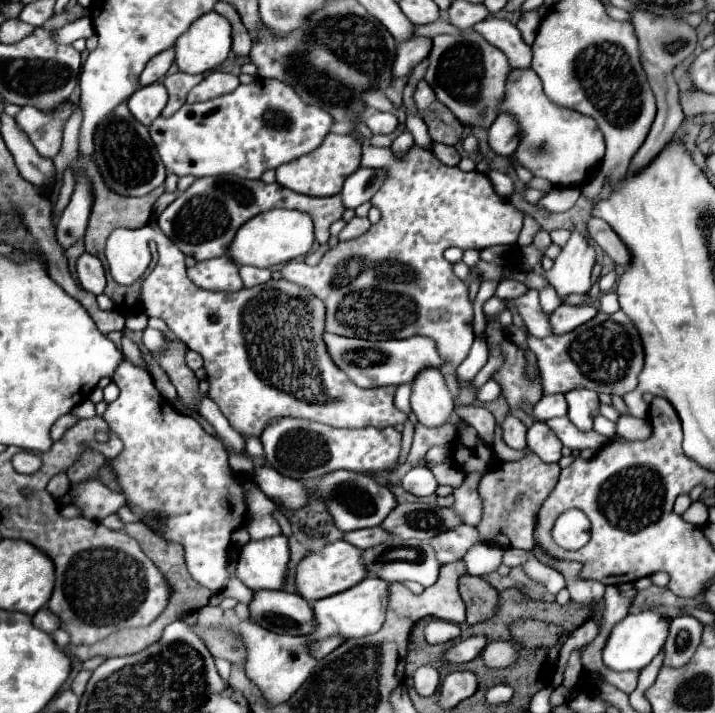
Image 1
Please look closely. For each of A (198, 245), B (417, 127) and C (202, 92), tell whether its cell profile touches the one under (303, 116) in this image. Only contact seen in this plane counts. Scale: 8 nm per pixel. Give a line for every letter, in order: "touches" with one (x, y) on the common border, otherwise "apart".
A: touches (229, 174)
B: apart
C: touches (213, 97)

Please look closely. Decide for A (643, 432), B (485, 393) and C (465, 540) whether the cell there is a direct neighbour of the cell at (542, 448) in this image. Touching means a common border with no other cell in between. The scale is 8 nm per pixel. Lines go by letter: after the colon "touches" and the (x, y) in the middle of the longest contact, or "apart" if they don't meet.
A: apart
B: apart
C: apart

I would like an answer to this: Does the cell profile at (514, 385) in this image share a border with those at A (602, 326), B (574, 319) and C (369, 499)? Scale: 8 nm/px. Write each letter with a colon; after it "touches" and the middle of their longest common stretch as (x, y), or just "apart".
A: touches (540, 385)
B: apart
C: apart

